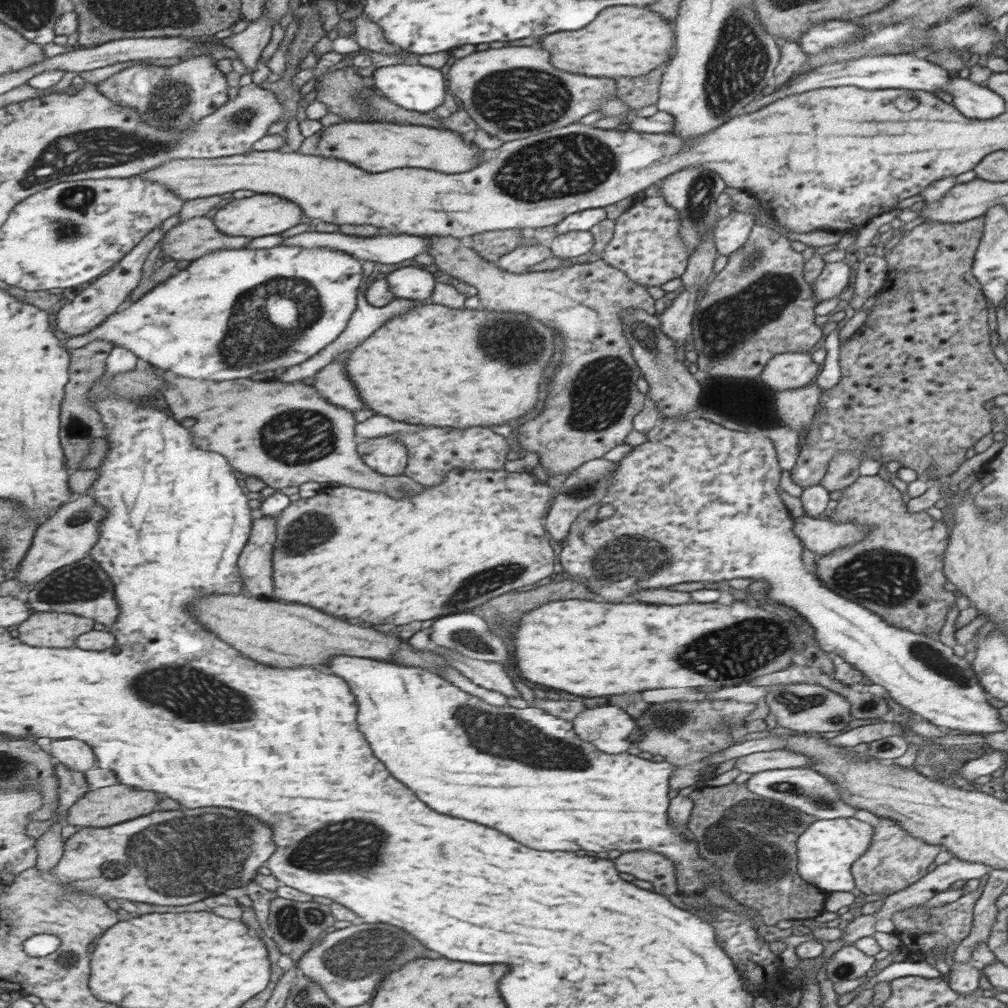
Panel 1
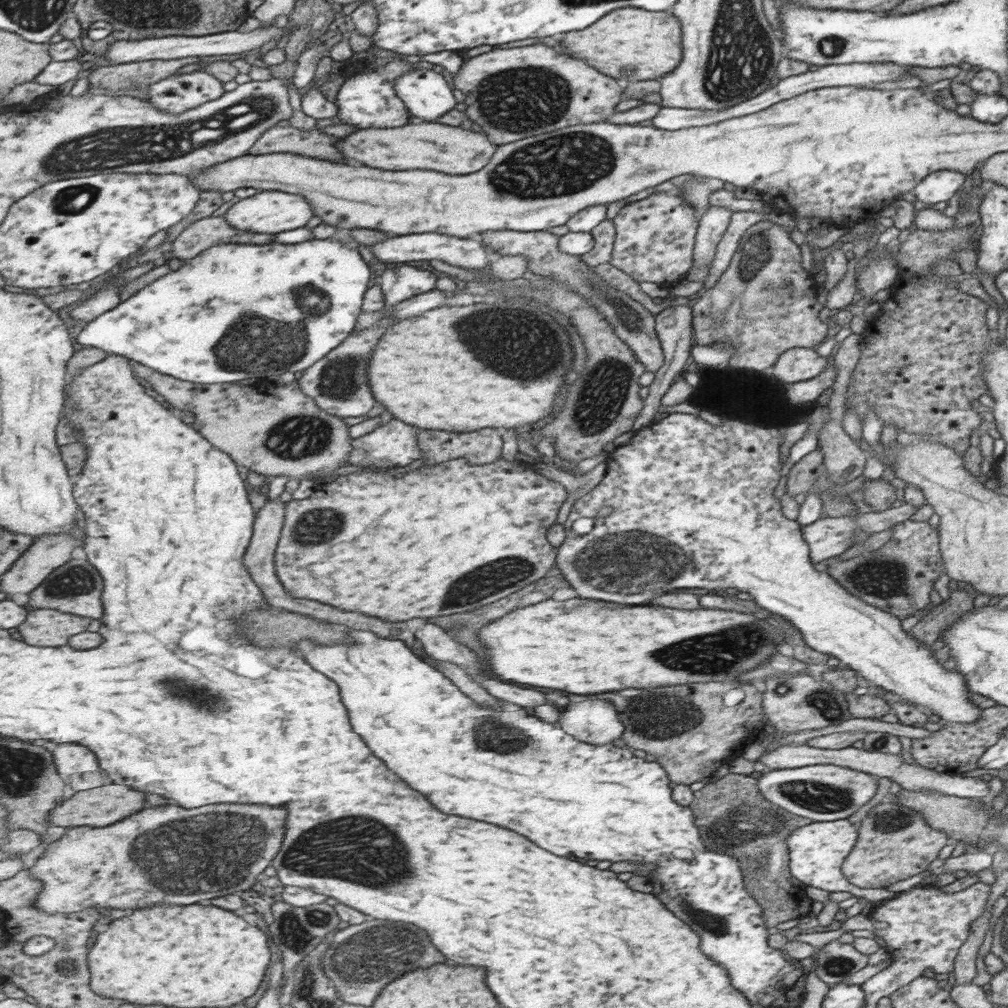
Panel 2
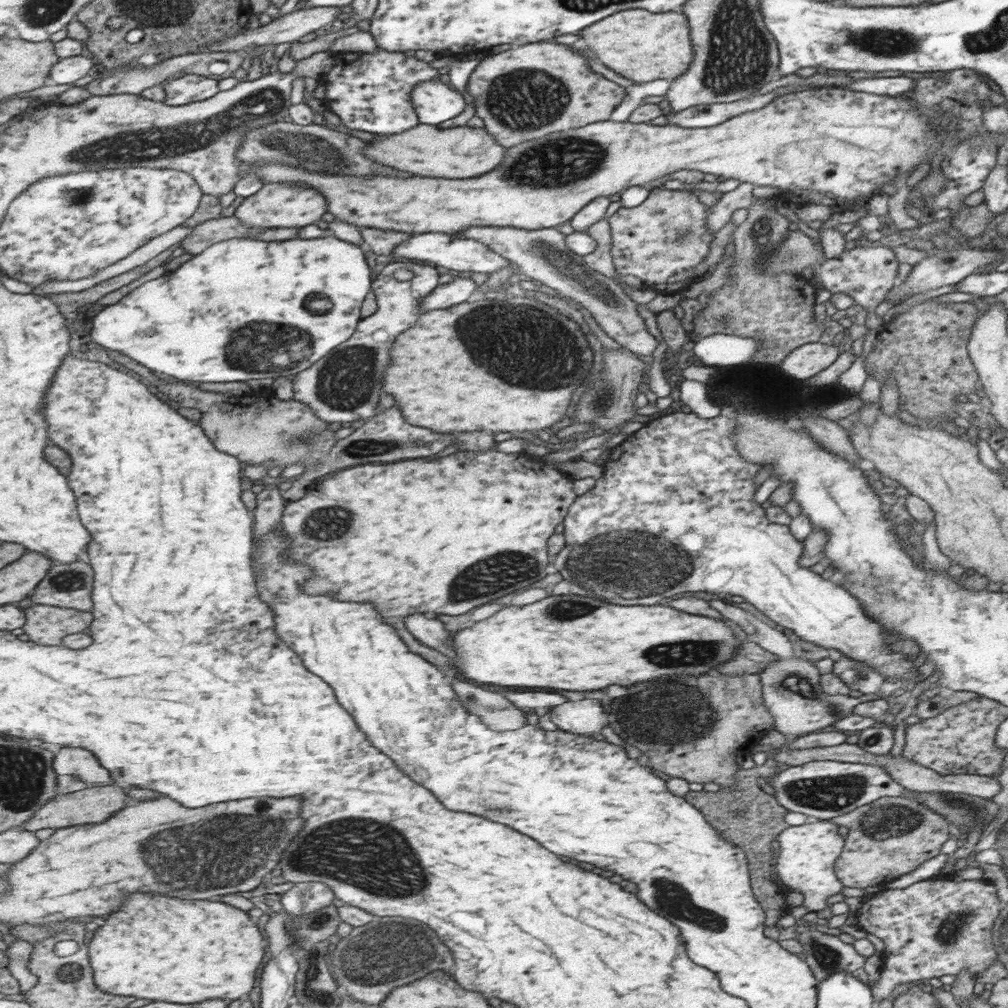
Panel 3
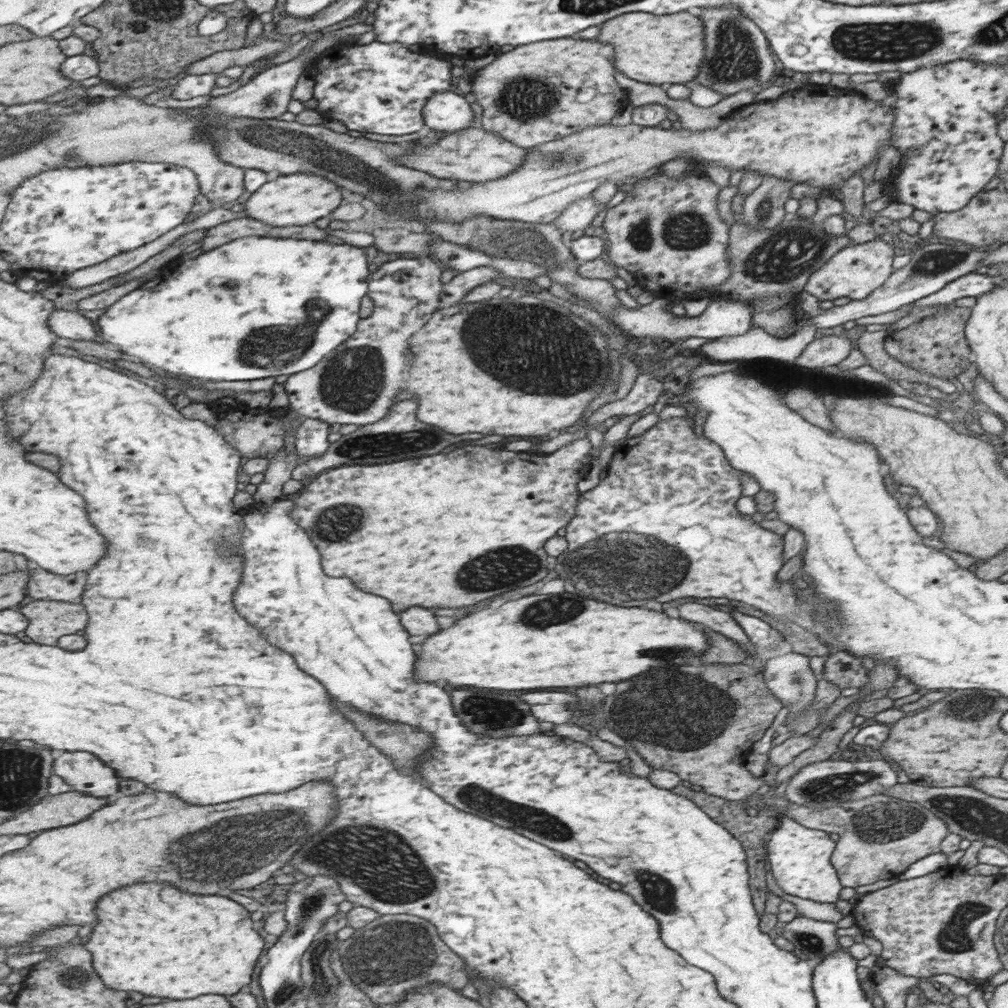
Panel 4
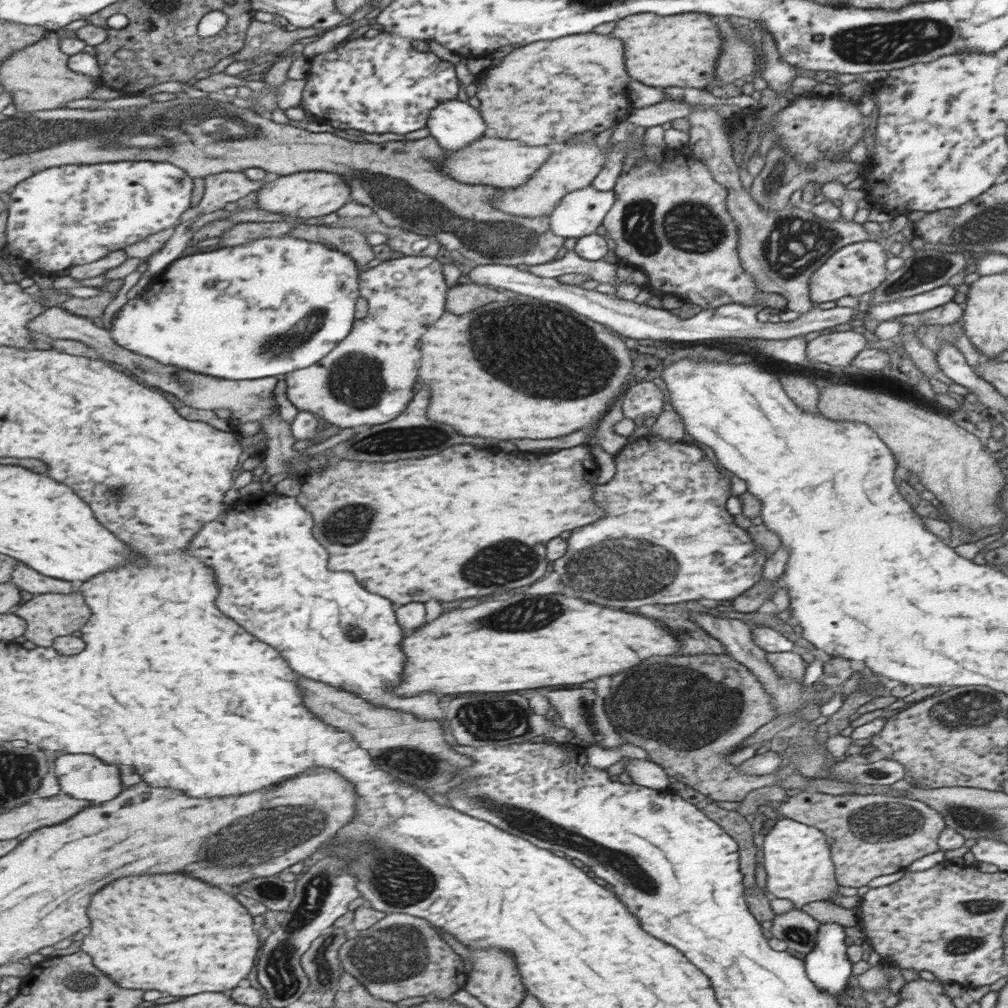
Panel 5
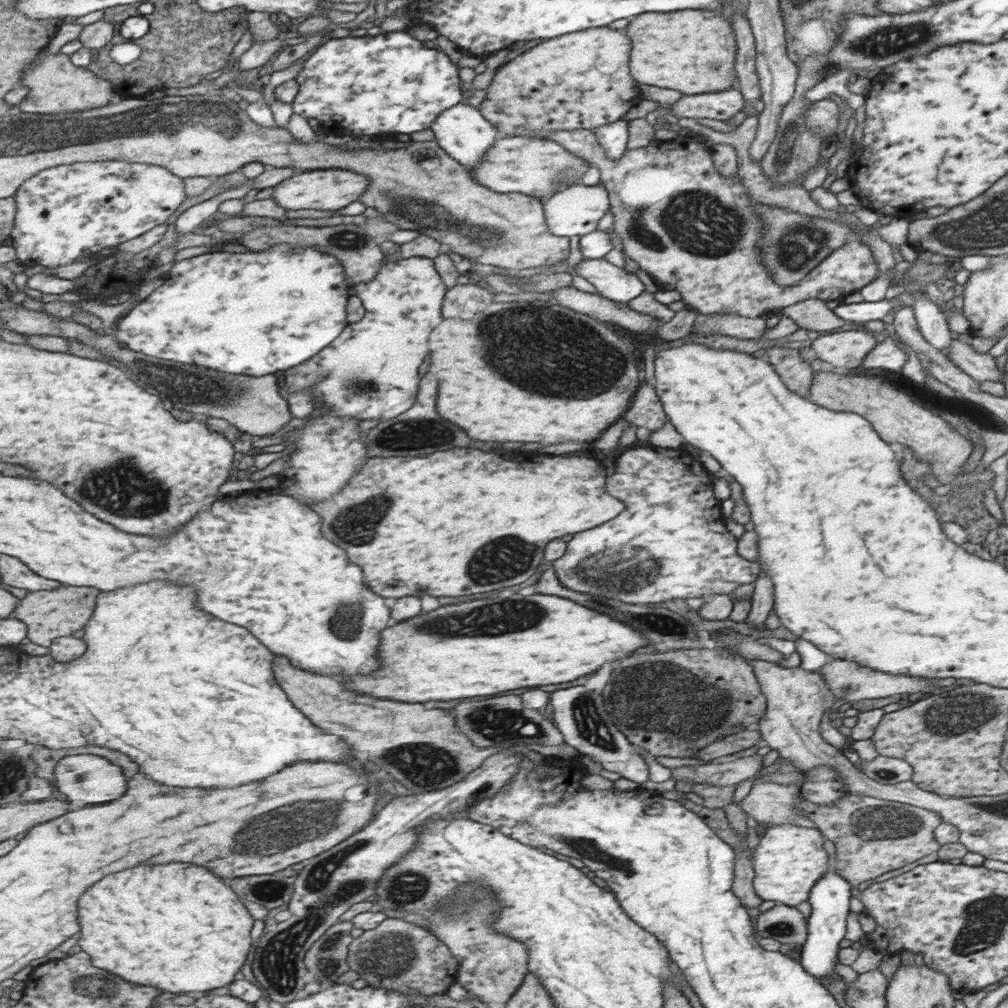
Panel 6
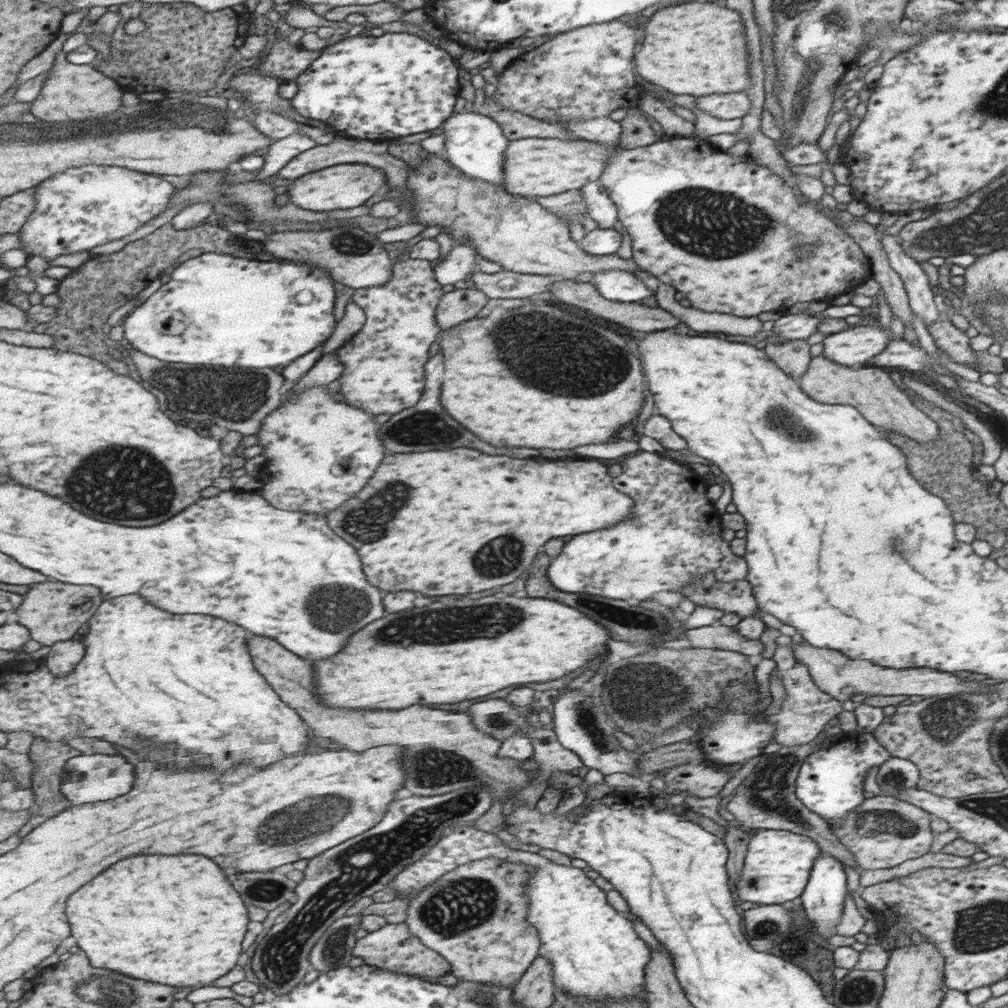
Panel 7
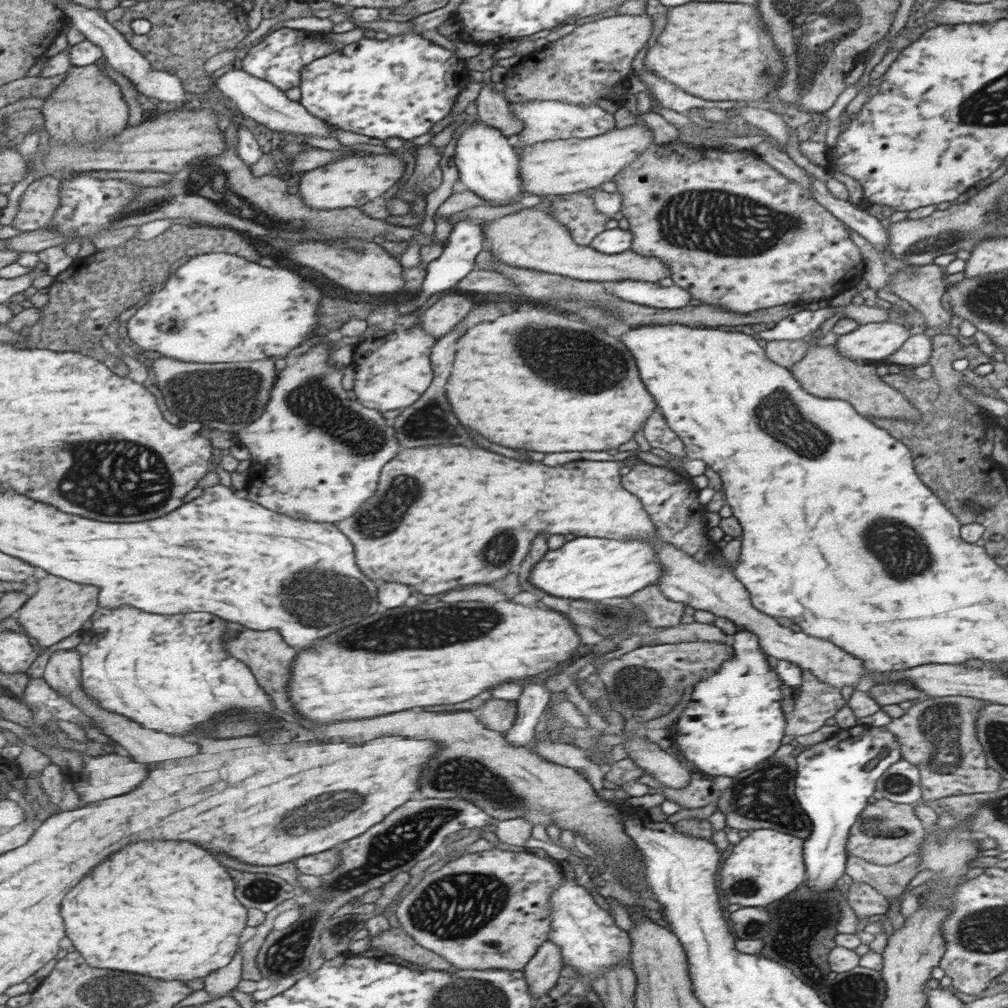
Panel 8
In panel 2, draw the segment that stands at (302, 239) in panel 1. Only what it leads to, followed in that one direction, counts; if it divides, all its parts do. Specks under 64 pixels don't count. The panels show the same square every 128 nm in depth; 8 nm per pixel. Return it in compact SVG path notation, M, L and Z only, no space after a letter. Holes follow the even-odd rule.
M423 232L421 234L406 234L403 236L391 236L372 244L371 252L381 262L411 263L420 260L442 260L450 265L455 265L468 270L481 270L489 267L493 258L489 250L482 243L469 238L455 238L445 234Z

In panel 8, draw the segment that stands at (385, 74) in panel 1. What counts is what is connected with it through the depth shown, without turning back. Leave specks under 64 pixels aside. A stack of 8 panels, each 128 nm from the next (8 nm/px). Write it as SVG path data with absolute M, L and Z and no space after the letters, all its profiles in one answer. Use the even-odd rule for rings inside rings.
M467 120L460 129L452 161L457 168L458 179L467 190L493 204L509 204L518 194L524 193L522 169L519 157L499 129L484 123Z

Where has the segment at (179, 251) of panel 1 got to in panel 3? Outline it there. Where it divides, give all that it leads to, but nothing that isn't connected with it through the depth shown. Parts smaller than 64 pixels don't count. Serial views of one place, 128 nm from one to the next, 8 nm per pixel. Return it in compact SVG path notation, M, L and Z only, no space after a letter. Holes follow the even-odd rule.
M237 215L206 220L196 227L182 240L184 252L191 255L201 254L206 248L224 240L253 238L257 240L285 241L297 239L300 228L259 228L241 222Z

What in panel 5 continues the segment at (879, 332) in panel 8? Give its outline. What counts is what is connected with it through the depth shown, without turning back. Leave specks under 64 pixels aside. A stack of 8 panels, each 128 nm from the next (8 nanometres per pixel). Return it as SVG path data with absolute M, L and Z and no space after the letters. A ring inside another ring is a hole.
M857 330L840 331L840 332L826 332L819 335L812 340L806 342L805 354L806 358L814 360L814 362L823 362L829 366L838 368L849 366L857 354L865 348L865 343L869 334L860 334Z

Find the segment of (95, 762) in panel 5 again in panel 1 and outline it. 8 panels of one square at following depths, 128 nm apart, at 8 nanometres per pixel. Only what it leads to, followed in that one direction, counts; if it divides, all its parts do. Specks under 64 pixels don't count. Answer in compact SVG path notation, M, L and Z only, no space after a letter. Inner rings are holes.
M55 740L49 746L55 761L67 766L70 770L87 772L97 762L93 748L79 740Z

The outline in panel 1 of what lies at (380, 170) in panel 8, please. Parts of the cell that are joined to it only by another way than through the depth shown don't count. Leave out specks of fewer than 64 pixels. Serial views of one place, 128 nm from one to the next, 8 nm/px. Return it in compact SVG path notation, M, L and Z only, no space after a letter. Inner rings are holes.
M255 194L253 197L235 199L221 207L212 218L216 221L217 228L229 236L248 236L259 238L269 234L281 234L297 224L301 224L305 216L299 204L295 204L285 197L273 194Z

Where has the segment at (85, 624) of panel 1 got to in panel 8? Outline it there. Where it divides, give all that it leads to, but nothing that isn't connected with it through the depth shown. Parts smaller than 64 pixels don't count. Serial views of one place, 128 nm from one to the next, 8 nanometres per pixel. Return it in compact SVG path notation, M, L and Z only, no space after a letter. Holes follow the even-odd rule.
M57 576L36 580L38 591L20 608L18 621L24 630L42 647L53 646L75 632L81 632L89 624L91 616L99 608L99 588L75 584Z

